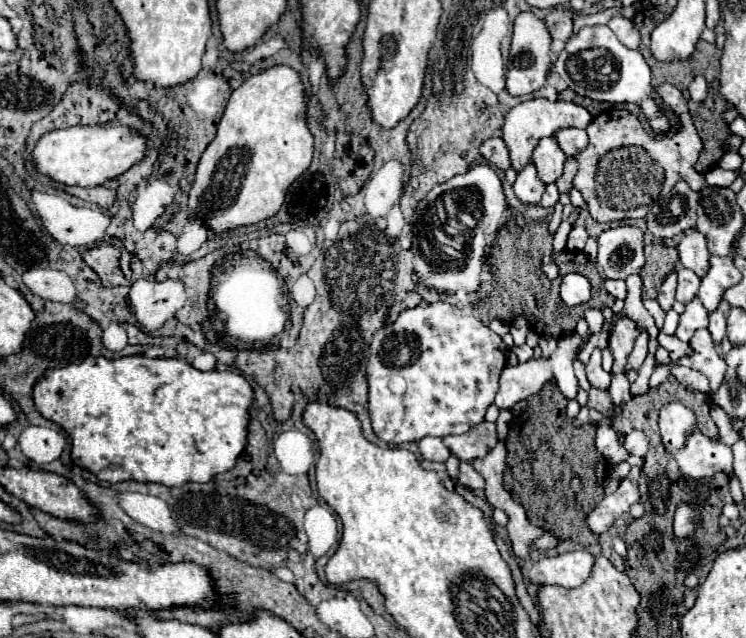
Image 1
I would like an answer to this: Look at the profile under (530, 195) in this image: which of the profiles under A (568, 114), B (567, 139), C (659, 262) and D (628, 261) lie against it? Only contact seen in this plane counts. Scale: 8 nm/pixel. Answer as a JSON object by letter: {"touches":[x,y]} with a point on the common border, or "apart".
{"A":{"touches":[524,166]},"B":"apart","C":"apart","D":"apart"}

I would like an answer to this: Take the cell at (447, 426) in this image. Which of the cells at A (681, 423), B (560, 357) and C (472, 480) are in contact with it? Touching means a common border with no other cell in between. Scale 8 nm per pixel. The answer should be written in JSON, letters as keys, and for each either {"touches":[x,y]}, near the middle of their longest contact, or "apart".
{"A":"apart","B":{"touches":[498,383]},"C":"apart"}

